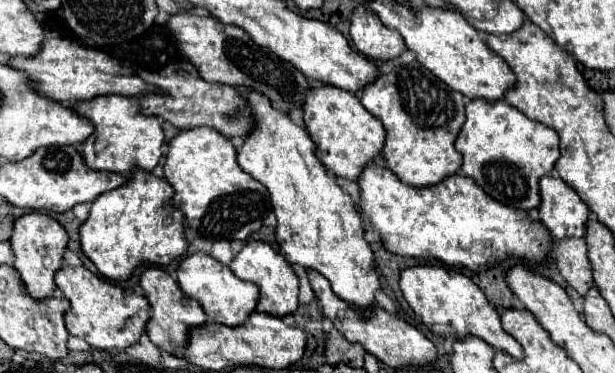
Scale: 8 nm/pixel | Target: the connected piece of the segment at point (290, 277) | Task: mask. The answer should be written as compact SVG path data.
M252 240L248 242L232 260L230 270L240 278L240 280L250 280L260 288L260 300L256 310L266 312L270 316L286 316L292 314L298 308L298 278L294 270L290 268L288 260L276 252L268 242L262 240Z

